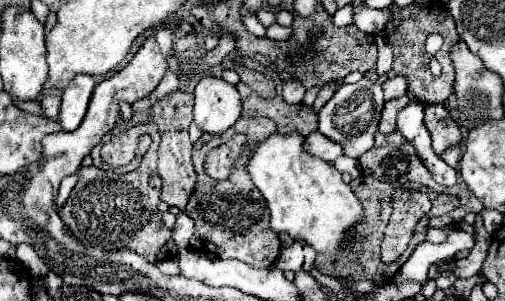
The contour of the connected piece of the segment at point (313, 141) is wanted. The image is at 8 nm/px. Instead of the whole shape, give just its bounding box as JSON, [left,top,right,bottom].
[303,131,343,163]

